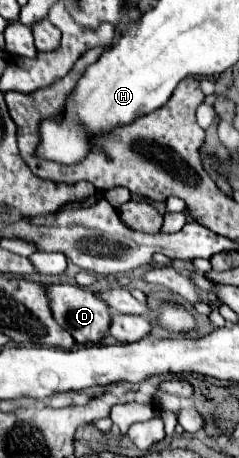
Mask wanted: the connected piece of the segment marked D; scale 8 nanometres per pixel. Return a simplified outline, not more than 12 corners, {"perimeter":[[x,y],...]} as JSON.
{"perimeter":[[45,285],[53,319],[99,343],[111,311],[77,285]]}

